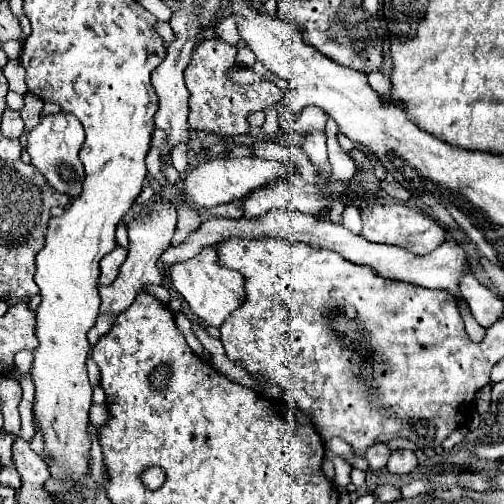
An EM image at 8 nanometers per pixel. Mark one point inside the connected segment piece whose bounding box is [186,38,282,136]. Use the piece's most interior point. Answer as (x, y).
(217, 105)

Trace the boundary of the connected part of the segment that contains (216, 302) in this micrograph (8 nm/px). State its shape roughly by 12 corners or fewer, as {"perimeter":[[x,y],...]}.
{"perimeter":[[216,246],[170,266],[172,286],[208,326],[244,302],[244,276]]}

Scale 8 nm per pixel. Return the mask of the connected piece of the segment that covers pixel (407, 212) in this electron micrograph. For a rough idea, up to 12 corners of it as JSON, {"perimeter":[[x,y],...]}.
{"perimeter":[[406,204],[362,208],[362,238],[416,256],[446,238],[436,220]]}

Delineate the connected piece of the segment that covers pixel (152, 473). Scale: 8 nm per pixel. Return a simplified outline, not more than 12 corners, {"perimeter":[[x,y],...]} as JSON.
{"perimeter":[[146,468],[142,484],[158,490],[164,484],[164,472],[160,468]]}

